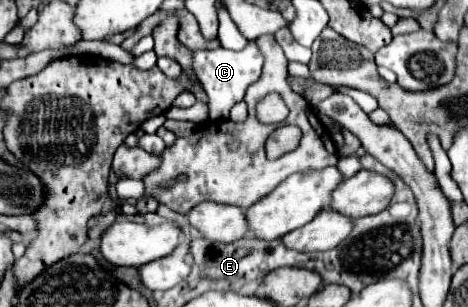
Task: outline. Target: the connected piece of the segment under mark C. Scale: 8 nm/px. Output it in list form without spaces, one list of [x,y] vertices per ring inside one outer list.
[[[250,40],[248,46],[240,52],[234,50],[226,50],[226,48],[216,48],[216,50],[194,50],[192,52],[192,68],[194,74],[198,76],[200,84],[204,86],[208,98],[210,98],[210,120],[228,120],[230,108],[236,102],[242,102],[246,88],[250,84],[254,84],[256,80],[260,80],[262,74],[262,66],[264,66],[264,56],[260,52],[260,48],[256,46],[256,40]]]

